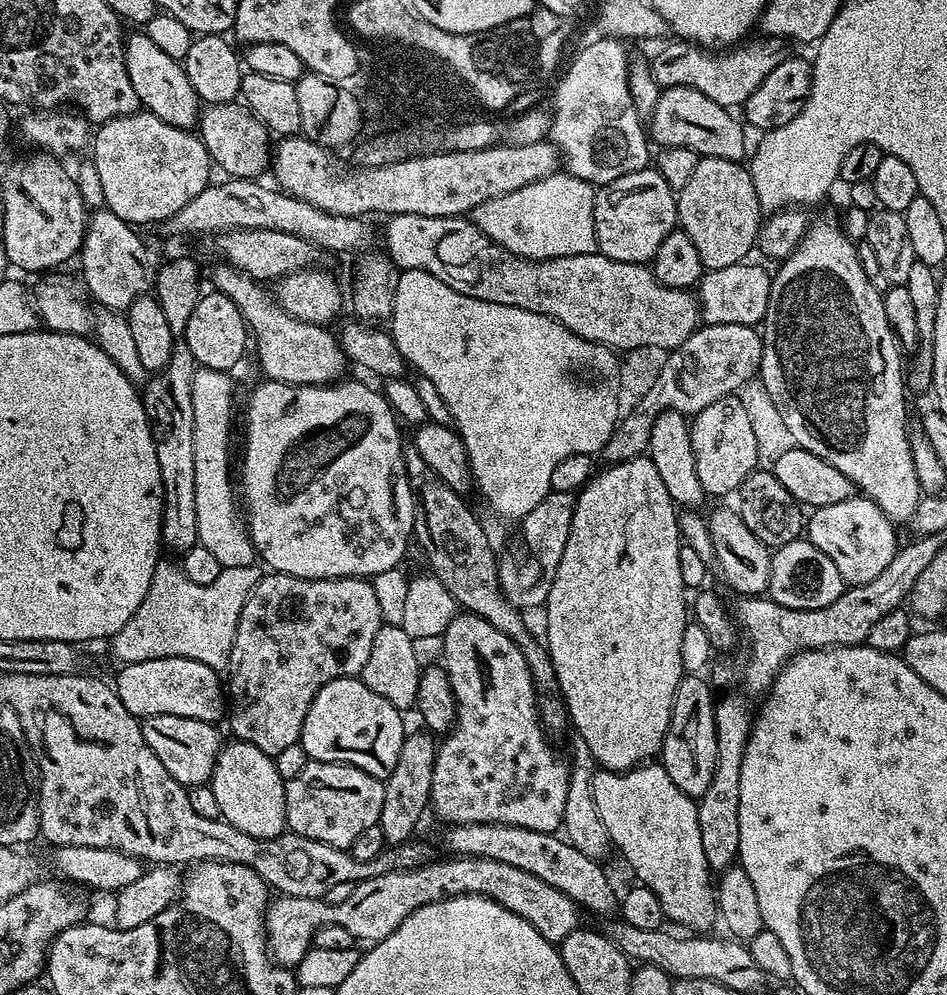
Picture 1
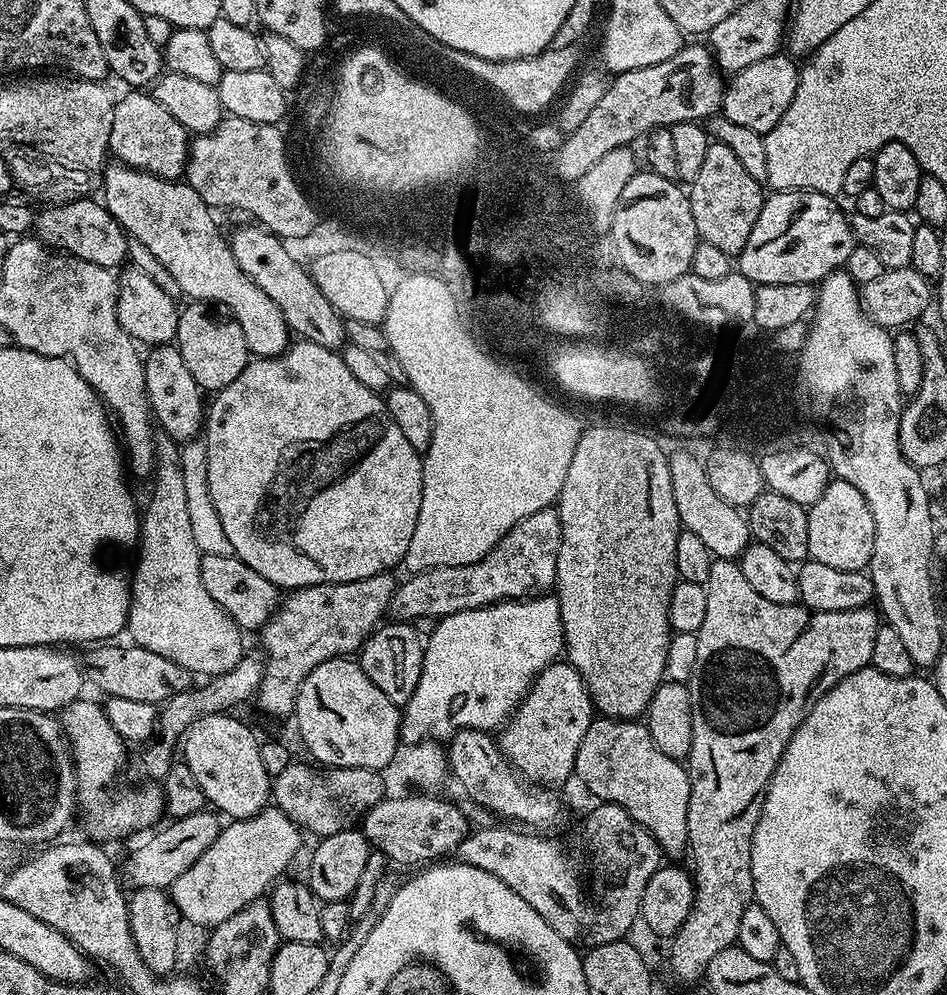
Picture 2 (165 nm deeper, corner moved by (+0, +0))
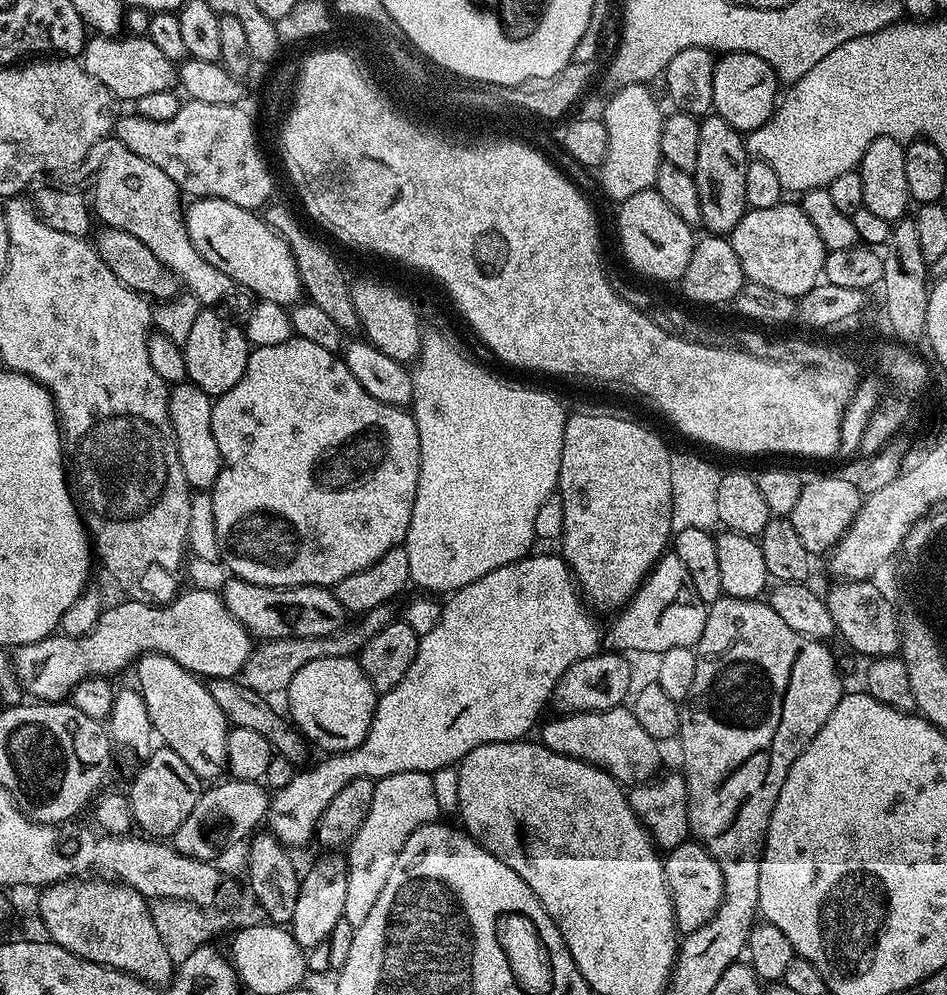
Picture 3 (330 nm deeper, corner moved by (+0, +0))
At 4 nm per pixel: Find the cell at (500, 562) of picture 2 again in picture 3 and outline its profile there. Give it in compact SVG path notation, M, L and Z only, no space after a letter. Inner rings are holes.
M388 604L378 606L374 610L363 613L356 625L345 626L333 636L319 636L318 638L286 638L285 640L269 640L253 647L252 654L244 664L242 683L245 687L265 698L273 698L279 694L287 693L290 682L306 662L314 662L314 658L338 658L339 656L355 657L364 644L374 634L378 634L391 624L394 613Z

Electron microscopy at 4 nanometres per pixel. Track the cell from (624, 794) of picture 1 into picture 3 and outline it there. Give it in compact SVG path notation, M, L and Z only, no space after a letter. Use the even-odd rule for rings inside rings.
M627 707L601 712L570 712L555 718L557 720L550 721L544 729L539 729L539 739L550 750L572 756L575 760L584 760L628 786L651 780L661 771L657 740L650 738L650 734L638 726L638 718L634 718Z

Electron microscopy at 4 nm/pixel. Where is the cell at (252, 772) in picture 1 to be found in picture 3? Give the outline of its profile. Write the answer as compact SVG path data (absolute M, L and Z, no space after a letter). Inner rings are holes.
M157 652L141 656L134 665L135 672L135 683L163 747L174 750L174 754L178 754L201 781L219 781L228 767L226 742L230 723L211 696L209 685L201 677L178 666L174 658L160 656Z

